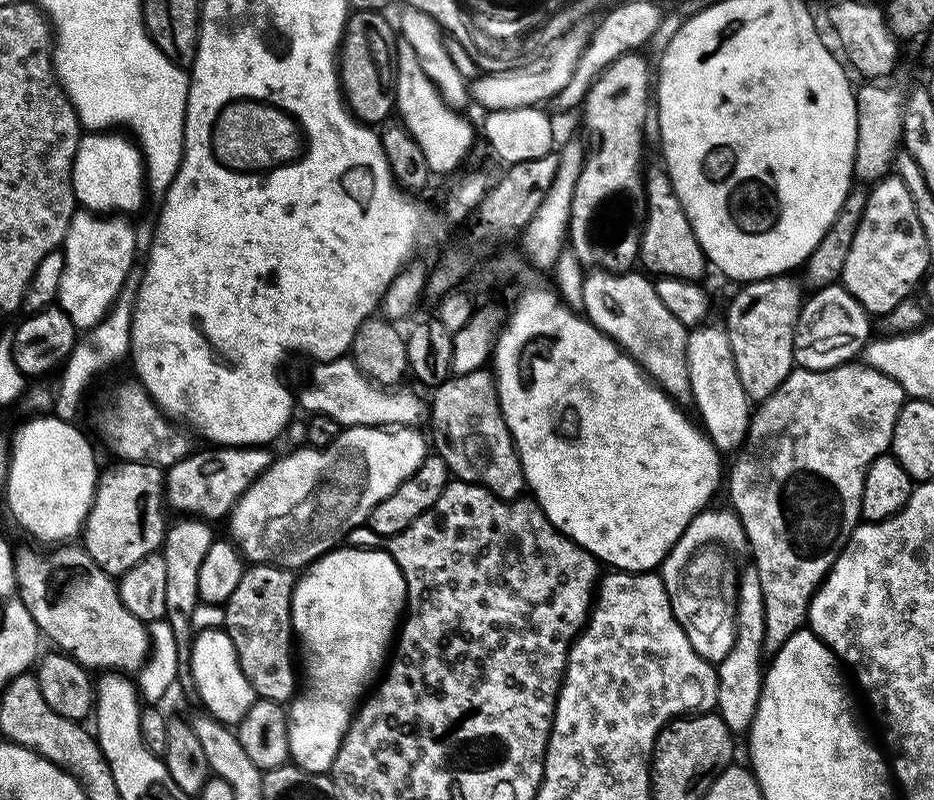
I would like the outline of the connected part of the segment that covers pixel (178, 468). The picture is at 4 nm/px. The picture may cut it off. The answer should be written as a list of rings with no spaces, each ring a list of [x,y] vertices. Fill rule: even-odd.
[[[212,446],[209,449],[209,452],[193,451],[167,468],[164,472],[164,498],[171,511],[173,508],[176,512],[182,512],[178,514],[187,514],[205,522],[217,522],[216,520],[223,516],[225,519],[231,513],[232,507],[239,502],[244,491],[273,464],[274,456],[264,446]]]

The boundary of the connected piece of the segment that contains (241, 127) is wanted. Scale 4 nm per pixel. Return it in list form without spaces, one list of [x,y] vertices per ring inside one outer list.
[[[234,100],[216,116],[212,127],[212,153],[219,164],[233,172],[264,174],[282,164],[291,164],[302,152],[302,128],[285,109],[262,100]]]

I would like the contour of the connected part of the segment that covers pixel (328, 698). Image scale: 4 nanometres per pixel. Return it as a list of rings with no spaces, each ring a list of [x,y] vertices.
[[[340,546],[329,551],[308,565],[301,576],[304,577],[295,581],[292,590],[292,631],[298,641],[299,651],[300,648],[304,651],[304,689],[301,692],[299,689],[298,695],[287,705],[286,748],[292,751],[296,759],[293,760],[295,767],[324,774],[331,769],[338,754],[340,743],[354,715],[354,705],[361,699],[360,691],[381,675],[389,659],[406,608],[408,587],[402,570],[387,551],[351,546]]]

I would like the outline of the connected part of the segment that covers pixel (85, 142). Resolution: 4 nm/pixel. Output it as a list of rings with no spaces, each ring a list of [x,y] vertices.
[[[92,132],[81,137],[72,170],[77,203],[87,211],[112,214],[136,211],[146,201],[143,153],[118,132]]]

